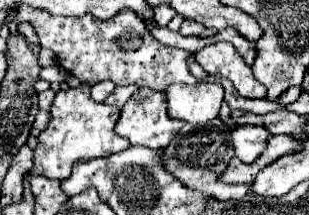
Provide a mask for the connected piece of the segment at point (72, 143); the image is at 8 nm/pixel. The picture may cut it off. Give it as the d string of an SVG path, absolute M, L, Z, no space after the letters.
M88 85L58 91L50 113L52 113L52 121L38 137L38 145L34 149L34 165L28 171L28 175L44 175L48 179L68 179L72 165L78 159L106 157L130 147L126 139L114 133L114 125L120 117L120 109L94 103Z

